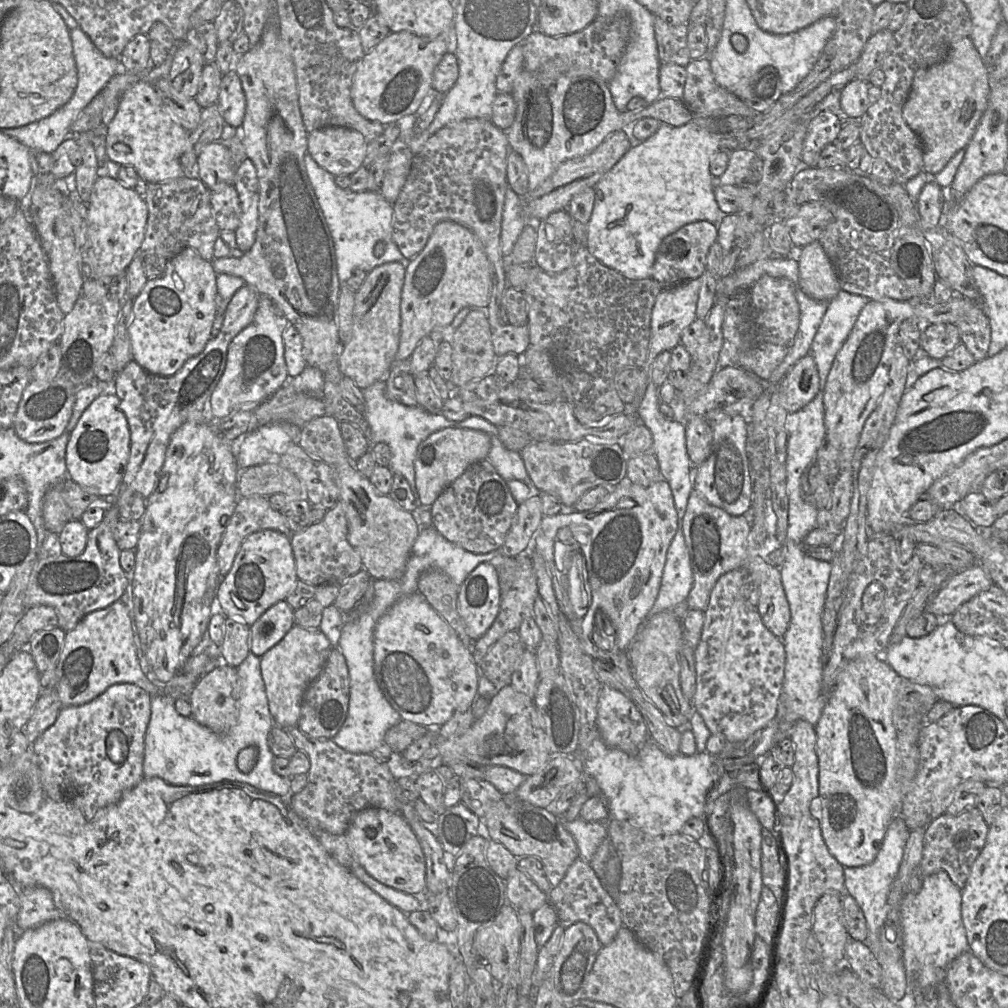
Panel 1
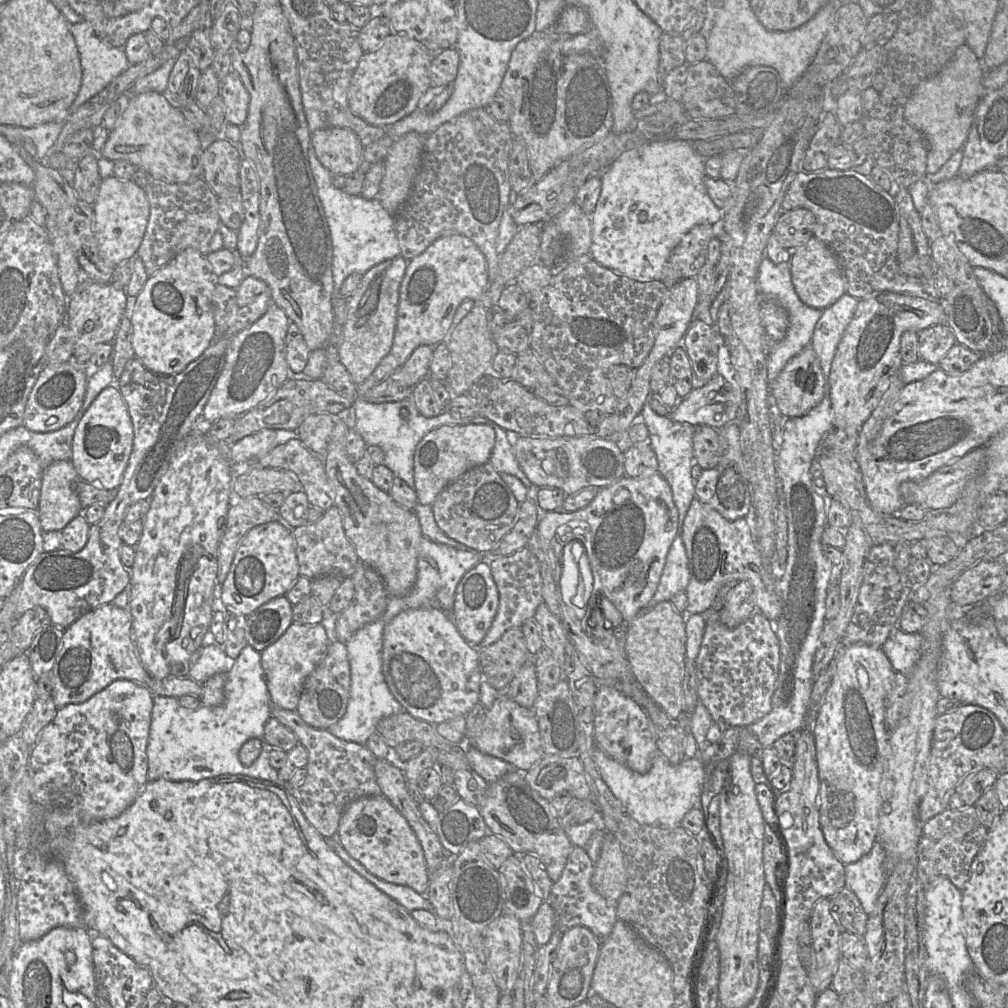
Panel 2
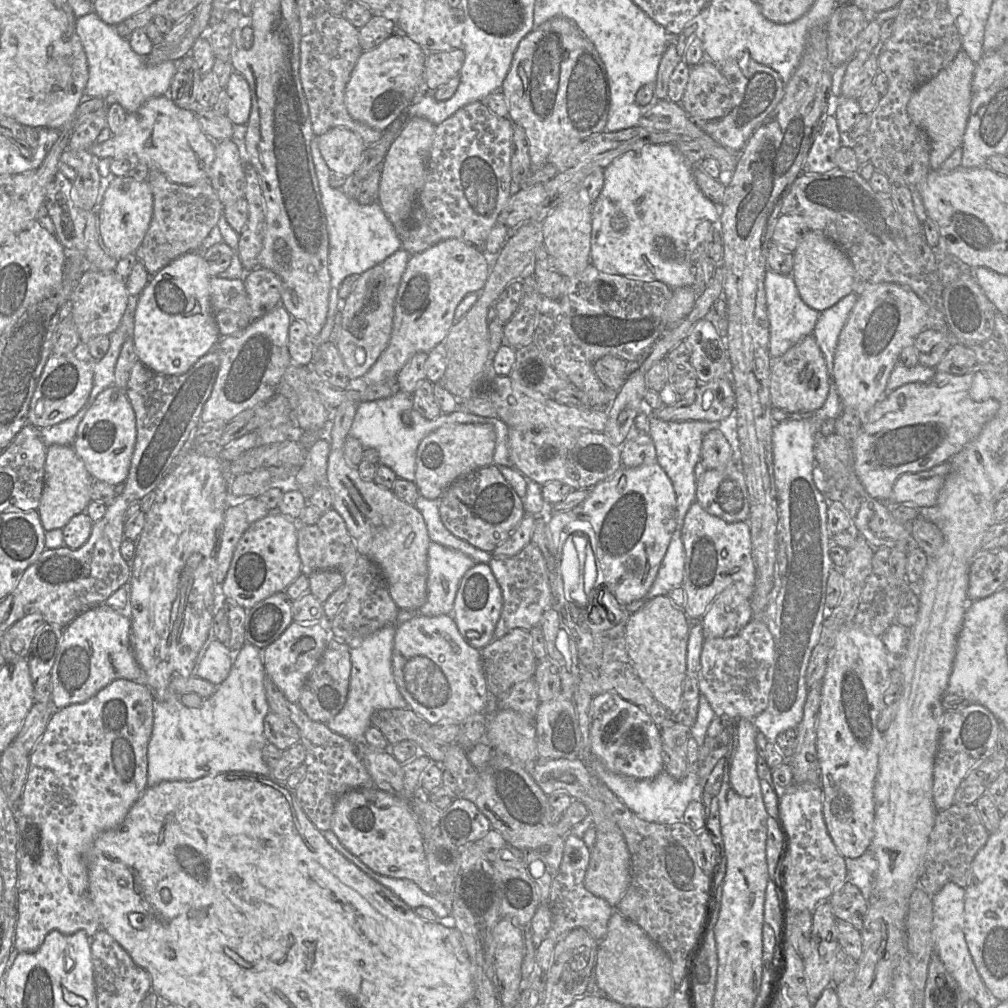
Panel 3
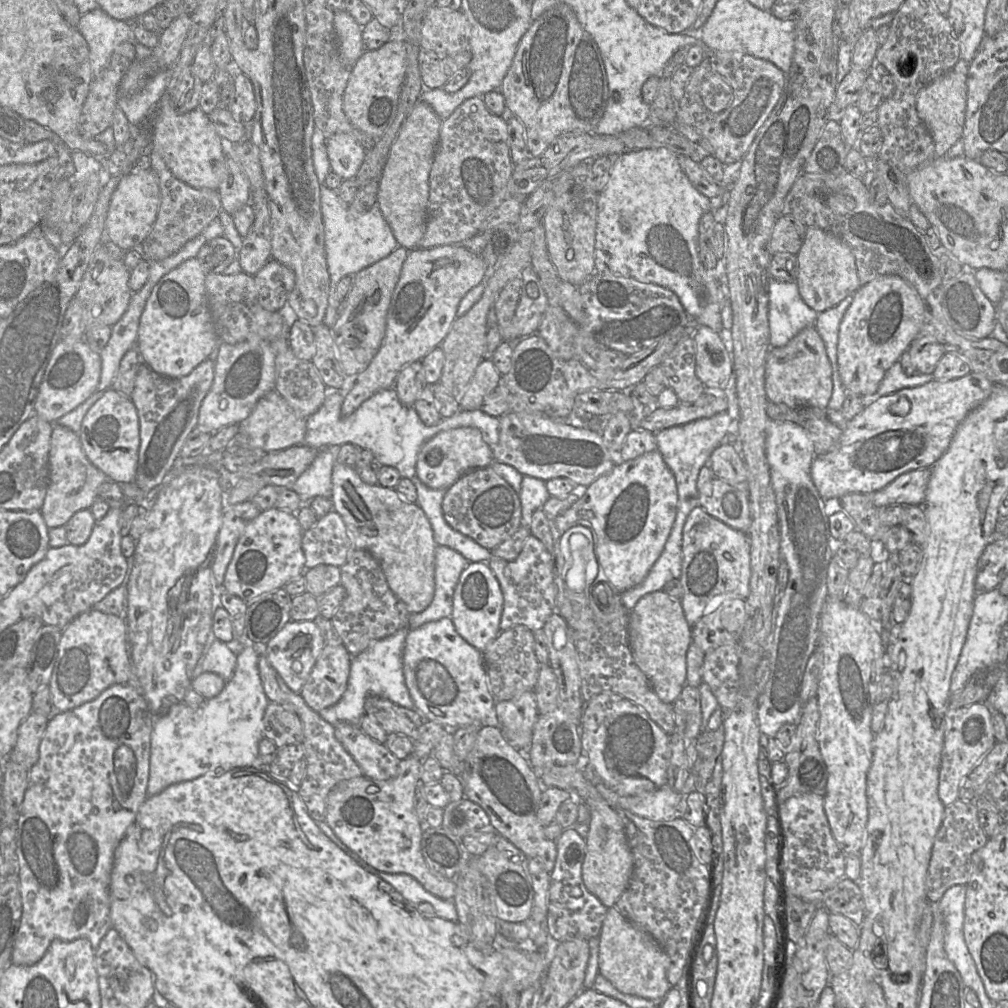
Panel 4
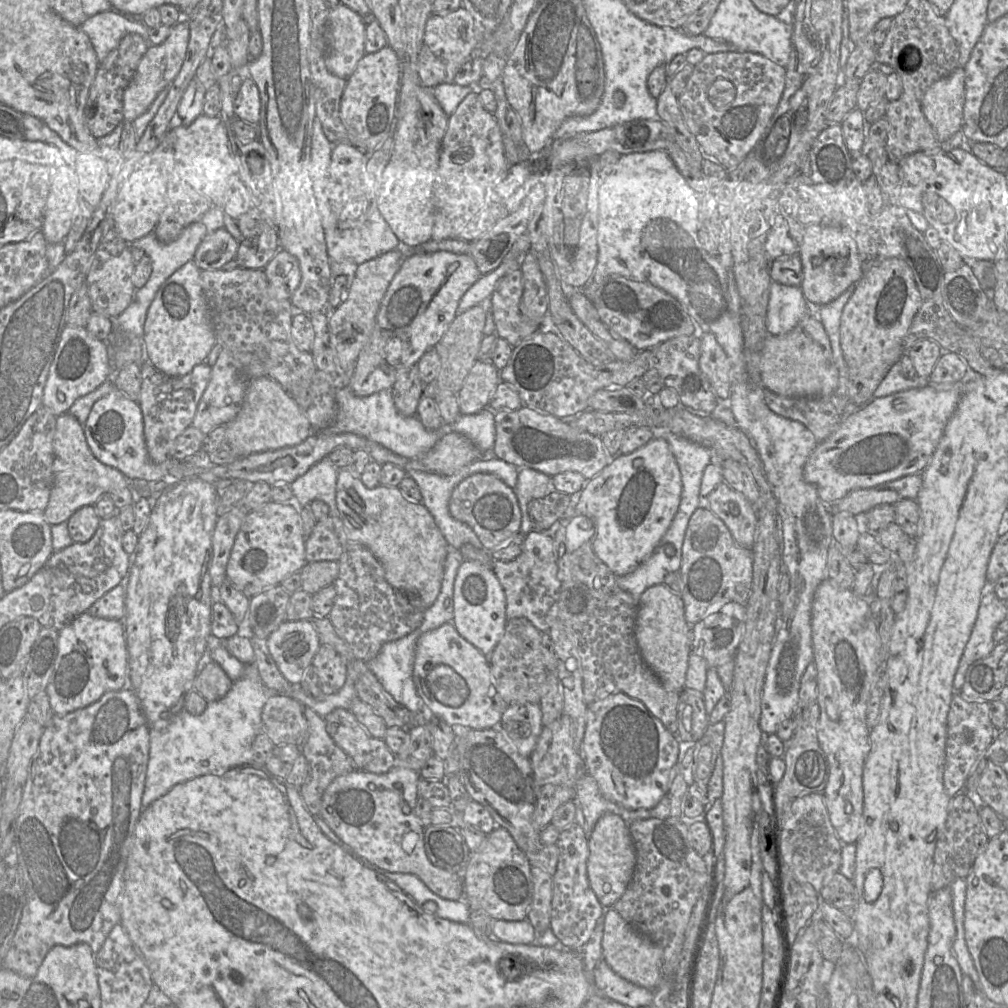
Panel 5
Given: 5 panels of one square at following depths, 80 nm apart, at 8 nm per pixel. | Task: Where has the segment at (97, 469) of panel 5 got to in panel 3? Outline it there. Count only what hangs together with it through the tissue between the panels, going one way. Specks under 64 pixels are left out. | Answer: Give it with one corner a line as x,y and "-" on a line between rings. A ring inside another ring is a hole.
53,444
47,447
44,489
38,507
44,530
63,529
72,517
86,511
91,502
90,488
95,481
73,446

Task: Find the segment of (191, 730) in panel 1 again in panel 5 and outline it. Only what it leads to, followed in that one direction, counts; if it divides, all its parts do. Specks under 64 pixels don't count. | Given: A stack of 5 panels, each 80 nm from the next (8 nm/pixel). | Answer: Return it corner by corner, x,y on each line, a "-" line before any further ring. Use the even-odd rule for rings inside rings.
239,631
230,638
221,639
221,646
245,665
245,672
233,682
223,698
208,702
202,714
192,715
183,709
162,730
151,730
142,808
148,807
180,783
204,775
223,775
232,768
253,762
252,745
255,737
262,732
262,711
270,691
255,665
255,654
247,632

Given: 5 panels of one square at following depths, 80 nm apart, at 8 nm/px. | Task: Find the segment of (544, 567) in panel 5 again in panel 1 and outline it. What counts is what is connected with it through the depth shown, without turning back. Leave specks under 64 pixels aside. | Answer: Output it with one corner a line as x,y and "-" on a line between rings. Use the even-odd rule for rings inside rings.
527,553
516,557
503,558
496,556
490,564
497,568
500,585
500,608
494,622
487,632
472,644
472,656
479,665
490,647
509,631
518,630
522,621
533,616
535,600
539,597
537,578
533,561

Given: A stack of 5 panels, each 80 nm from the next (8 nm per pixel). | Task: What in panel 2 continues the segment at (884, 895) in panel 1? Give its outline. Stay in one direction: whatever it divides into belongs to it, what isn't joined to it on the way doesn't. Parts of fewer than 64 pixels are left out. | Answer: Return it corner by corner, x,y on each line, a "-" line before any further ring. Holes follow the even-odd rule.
876,841
871,851
860,860
845,865
845,887
857,896
868,916
876,907
887,874
886,854
879,841

